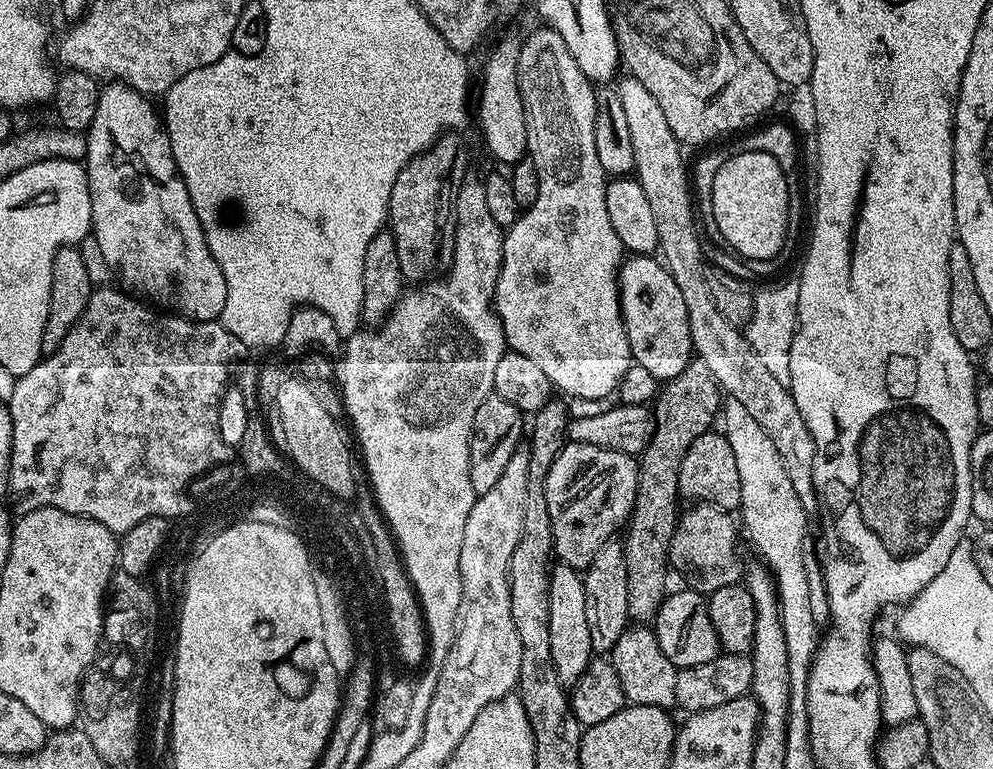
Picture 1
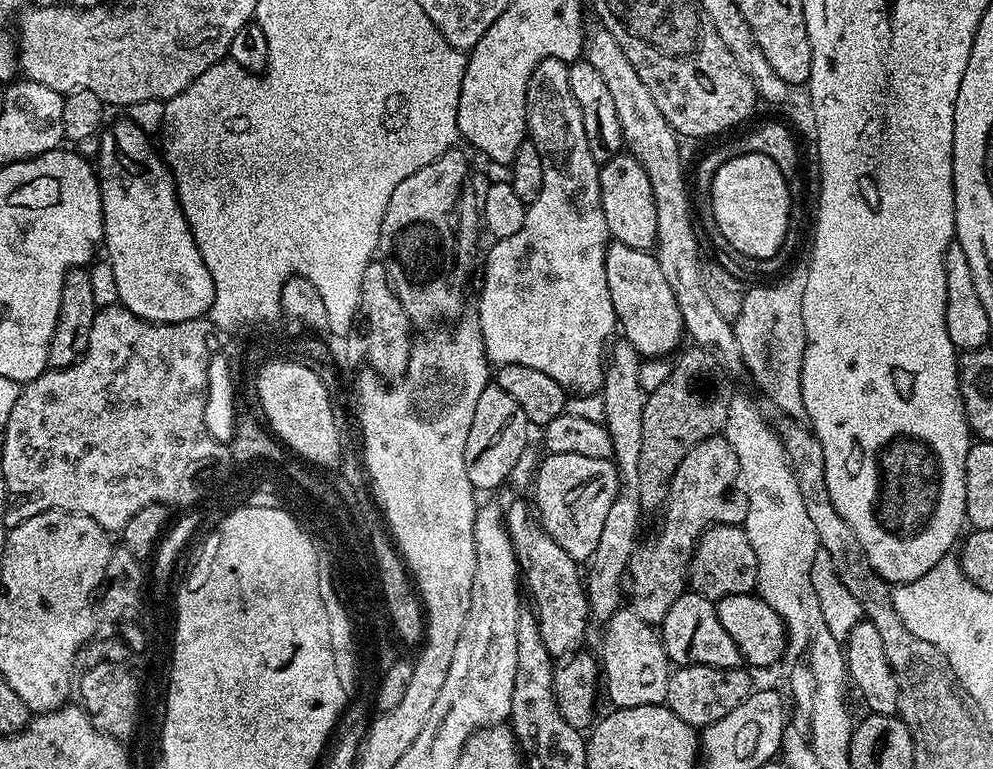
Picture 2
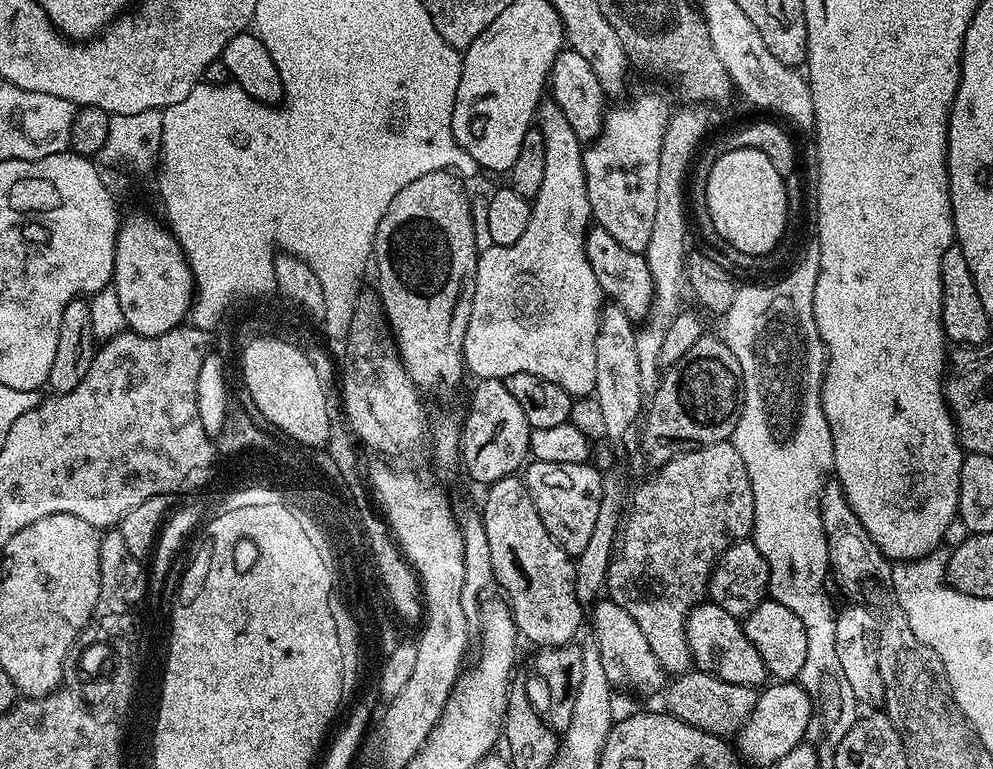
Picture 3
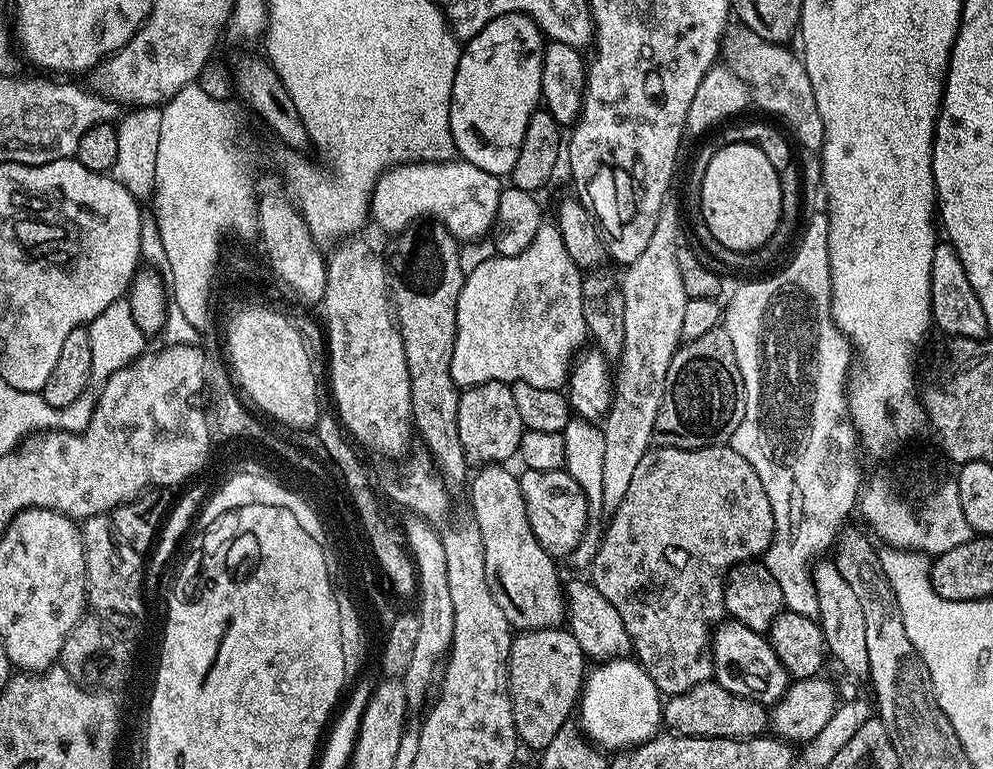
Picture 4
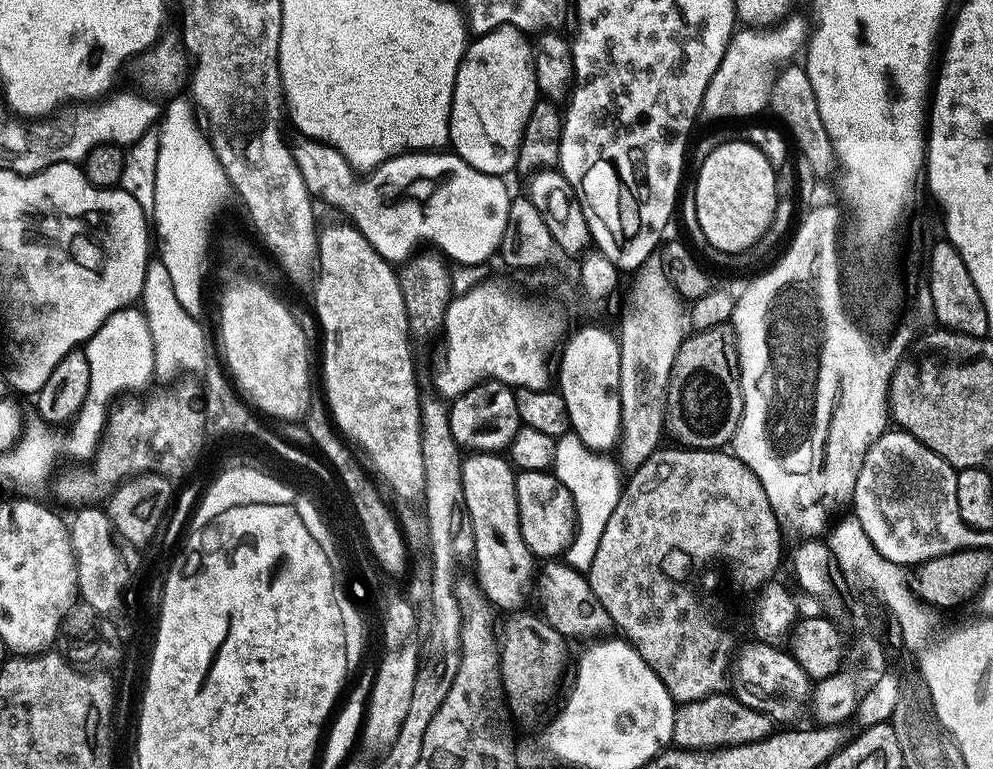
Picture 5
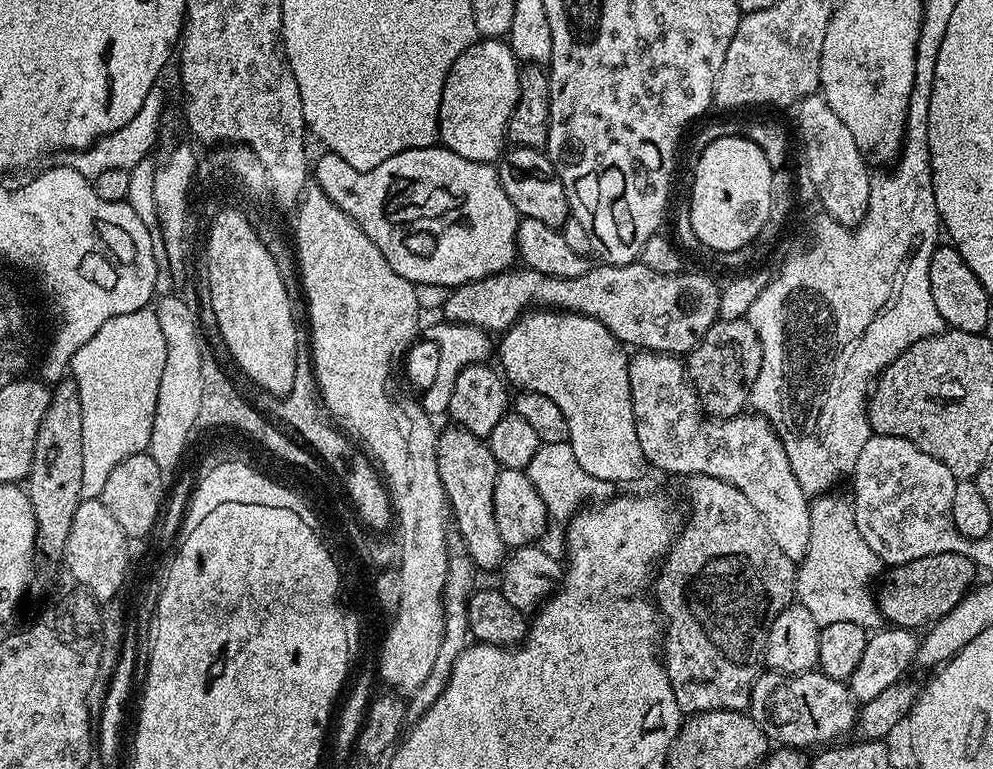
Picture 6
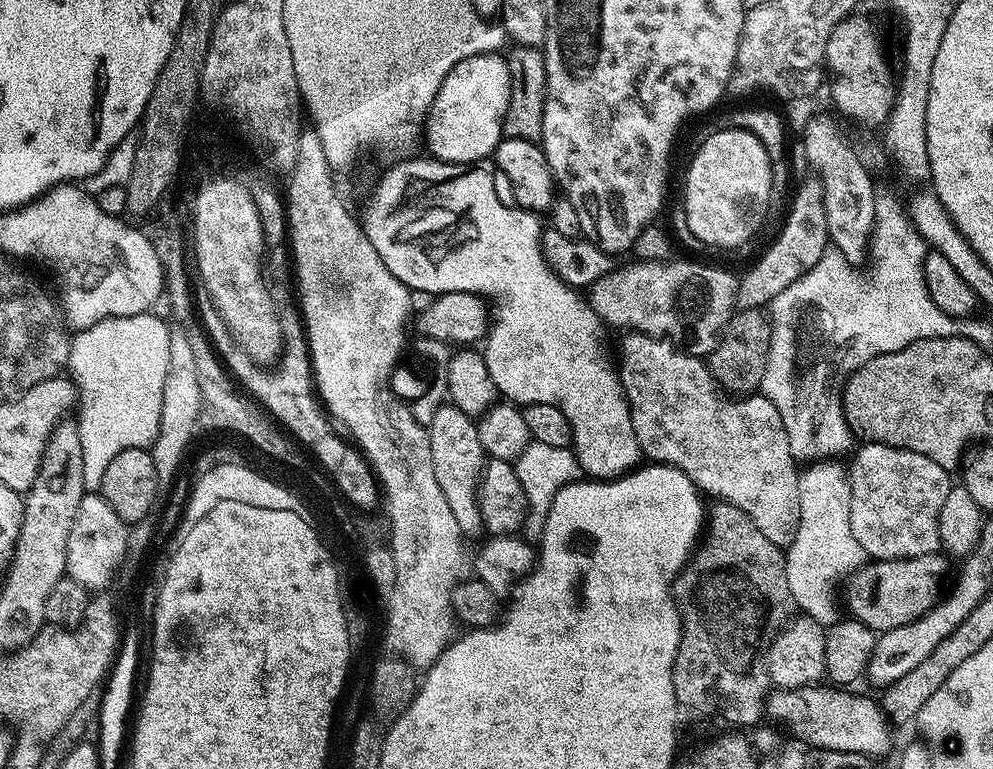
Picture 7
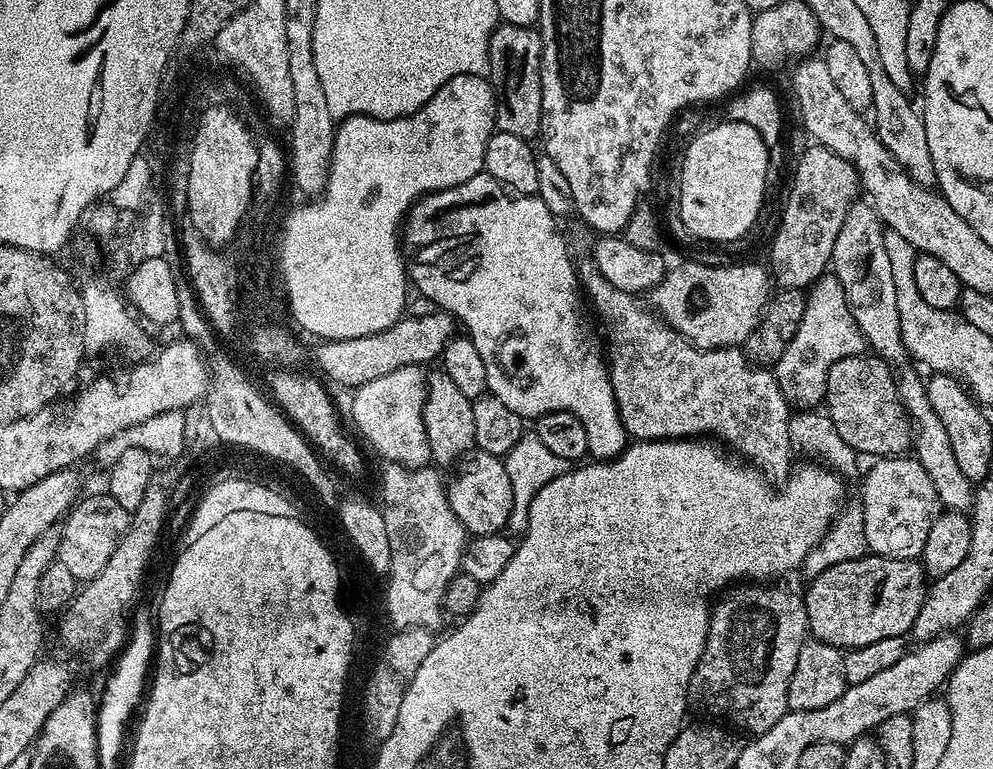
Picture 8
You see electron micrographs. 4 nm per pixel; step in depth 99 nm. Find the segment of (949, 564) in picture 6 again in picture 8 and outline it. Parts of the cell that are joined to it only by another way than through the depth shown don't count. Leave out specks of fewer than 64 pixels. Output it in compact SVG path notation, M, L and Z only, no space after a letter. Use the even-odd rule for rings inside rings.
M865 554L857 560L838 562L807 581L808 589L802 592L806 606L809 633L815 639L841 650L870 646L882 638L907 637L914 626L914 618L924 605L926 573L919 559L903 560Z

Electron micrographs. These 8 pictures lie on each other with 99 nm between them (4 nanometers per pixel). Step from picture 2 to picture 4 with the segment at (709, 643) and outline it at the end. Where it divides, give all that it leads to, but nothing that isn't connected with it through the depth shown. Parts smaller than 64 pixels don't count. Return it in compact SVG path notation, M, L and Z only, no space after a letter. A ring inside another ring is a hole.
M731 618L717 624L712 633L712 670L715 683L765 706L777 704L790 683L786 666L782 666L778 654L774 654L767 635L750 630L750 626L742 626L742 622Z

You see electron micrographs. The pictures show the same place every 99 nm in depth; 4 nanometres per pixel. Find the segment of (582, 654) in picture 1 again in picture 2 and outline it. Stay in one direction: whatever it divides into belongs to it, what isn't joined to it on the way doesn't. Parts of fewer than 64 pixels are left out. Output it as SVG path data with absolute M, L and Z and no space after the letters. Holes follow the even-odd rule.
M516 500L503 513L504 522L508 526L508 537L512 539L512 549L516 552L516 563L522 573L527 595L528 592L532 595L533 602L531 601L531 603L534 605L536 621L542 634L542 642L546 642L546 650L554 658L567 658L585 643L585 633L590 628L585 581L582 579L581 570L579 572L576 569L579 568L577 561L572 560L570 554L566 554L566 550L562 550L562 546L558 546L558 542L554 542L554 538L550 538L548 533L540 527L530 508L529 512L522 501Z

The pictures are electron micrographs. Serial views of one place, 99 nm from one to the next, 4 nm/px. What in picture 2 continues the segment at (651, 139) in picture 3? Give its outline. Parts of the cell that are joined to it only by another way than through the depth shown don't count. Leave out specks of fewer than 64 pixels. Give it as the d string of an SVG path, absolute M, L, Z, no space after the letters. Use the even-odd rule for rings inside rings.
M631 154L613 156L600 169L602 214L606 214L608 235L615 243L651 249L656 242L658 210L654 210L654 190L646 170Z

